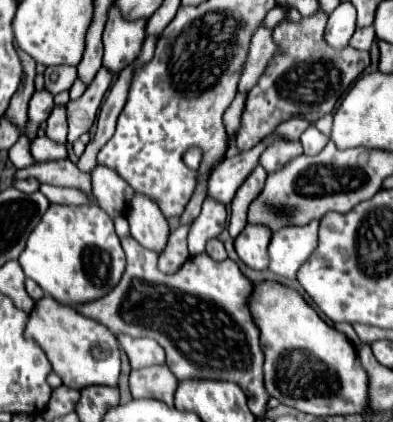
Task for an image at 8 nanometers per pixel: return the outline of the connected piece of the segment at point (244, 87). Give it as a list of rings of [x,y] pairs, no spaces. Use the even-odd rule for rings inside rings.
[[[260,25],[258,31],[254,33],[254,37],[252,37],[248,59],[244,63],[244,73],[240,77],[238,89],[240,91],[250,91],[258,83],[258,79],[264,73],[266,65],[270,63],[270,59],[276,53],[278,53],[278,47],[272,39],[272,31],[268,31],[264,25]]]

